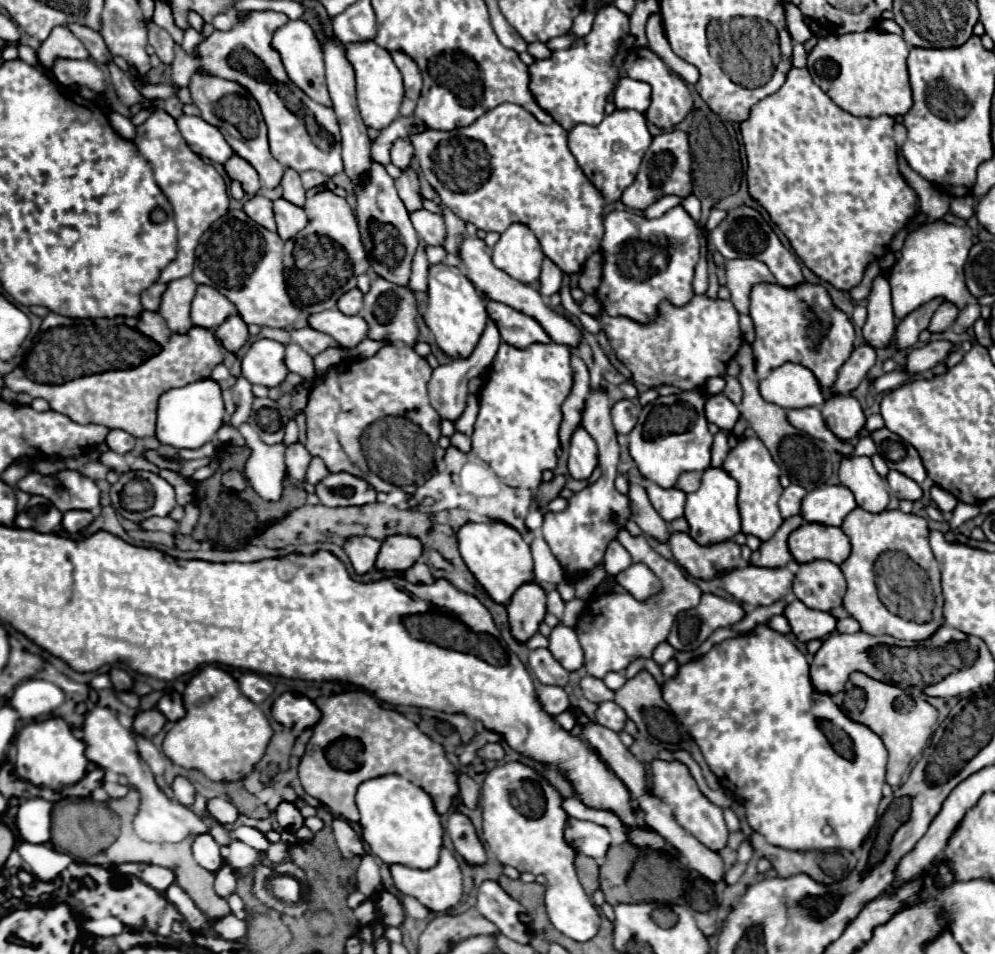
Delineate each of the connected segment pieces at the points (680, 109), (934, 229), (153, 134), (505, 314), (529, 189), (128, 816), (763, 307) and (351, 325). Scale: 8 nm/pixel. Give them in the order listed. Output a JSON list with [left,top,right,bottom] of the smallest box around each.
[[624,47,694,129],[888,219,972,319],[134,111,228,283],[486,297,550,349],[408,103,604,275],[92,791,230,921],[750,283,854,395],[308,309,368,347]]

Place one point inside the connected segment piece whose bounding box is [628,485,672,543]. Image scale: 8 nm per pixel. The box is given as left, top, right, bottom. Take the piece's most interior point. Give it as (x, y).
(643, 513)

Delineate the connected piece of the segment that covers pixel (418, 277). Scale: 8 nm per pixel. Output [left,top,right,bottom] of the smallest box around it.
[408,241,428,291]

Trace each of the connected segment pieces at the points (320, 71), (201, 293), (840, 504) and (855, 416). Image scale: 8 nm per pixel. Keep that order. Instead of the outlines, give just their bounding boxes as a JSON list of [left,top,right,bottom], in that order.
[[272,19,332,107],[192,285,236,329],[800,485,856,525],[822,395,866,439]]

